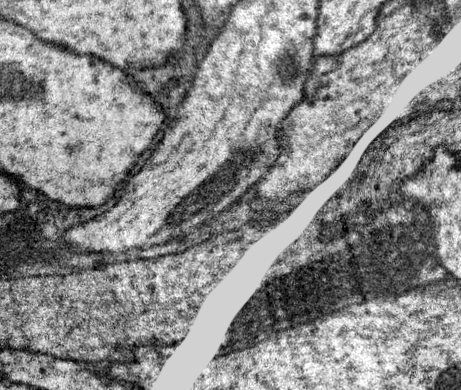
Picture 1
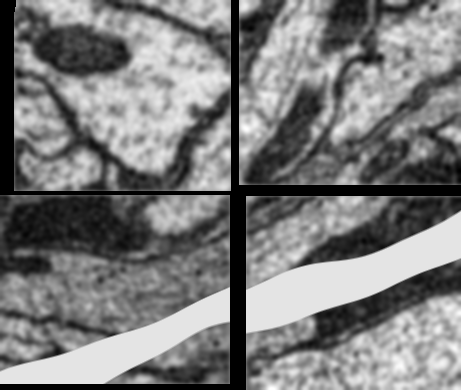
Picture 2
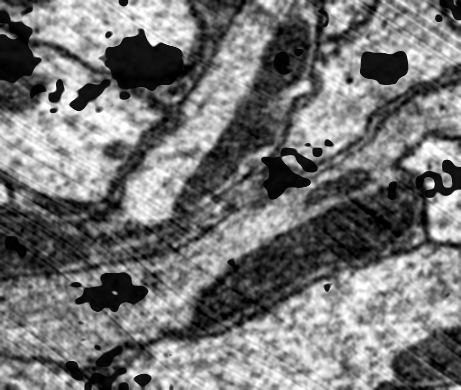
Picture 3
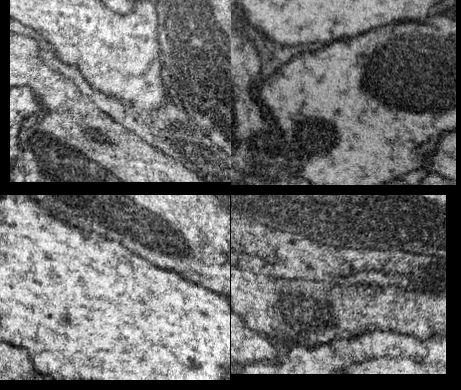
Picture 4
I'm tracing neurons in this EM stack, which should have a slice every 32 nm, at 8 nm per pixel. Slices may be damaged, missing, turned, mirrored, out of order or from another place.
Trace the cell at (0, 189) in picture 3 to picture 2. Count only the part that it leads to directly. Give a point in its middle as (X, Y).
(75, 170)

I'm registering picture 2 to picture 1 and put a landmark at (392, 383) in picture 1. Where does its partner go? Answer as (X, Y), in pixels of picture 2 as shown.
(448, 376)

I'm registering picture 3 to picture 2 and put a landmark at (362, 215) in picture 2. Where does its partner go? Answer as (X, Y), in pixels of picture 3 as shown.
(288, 222)

